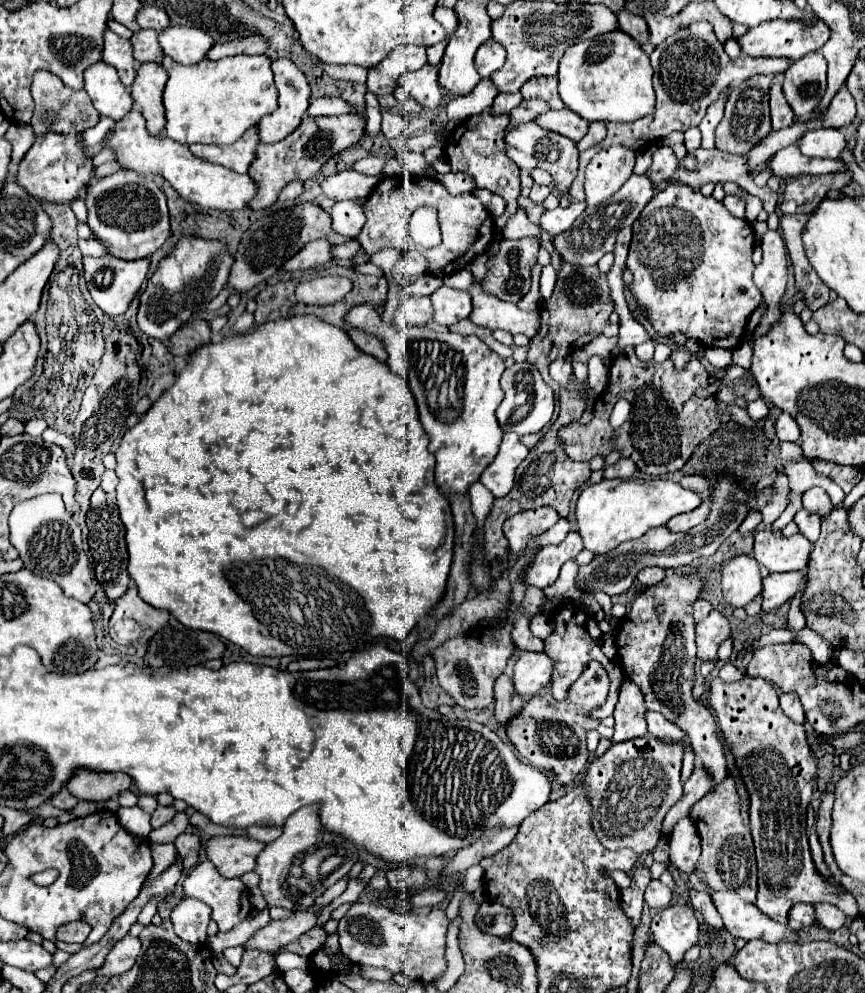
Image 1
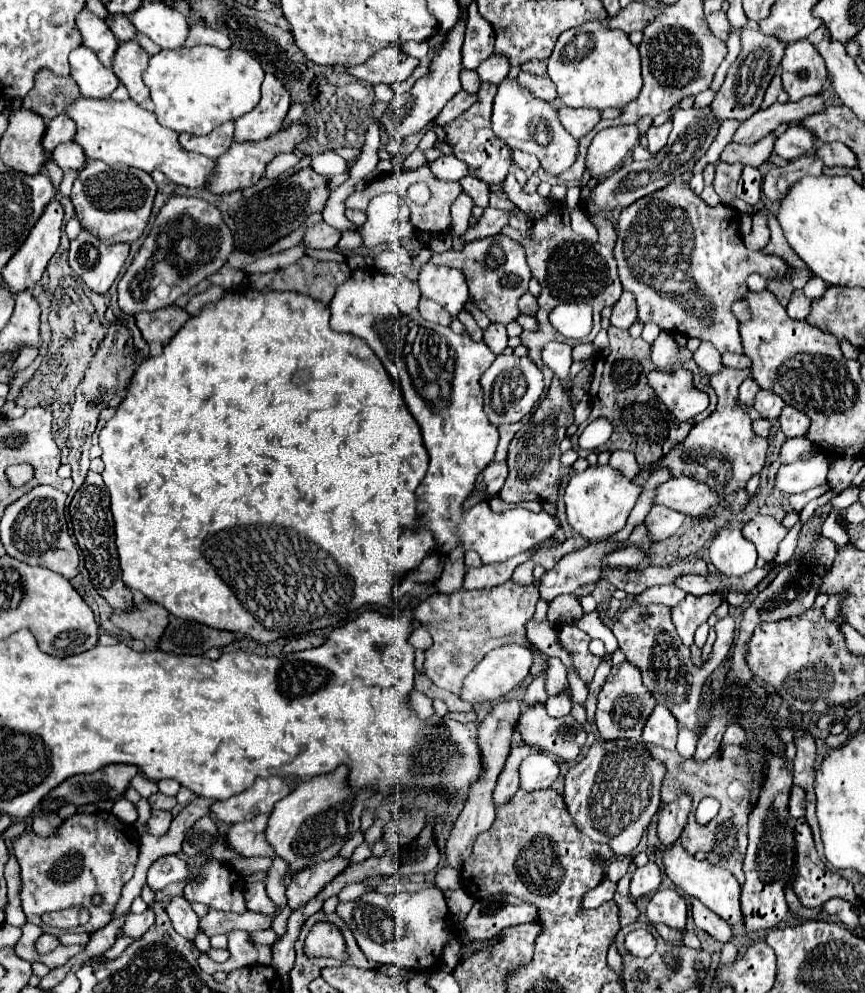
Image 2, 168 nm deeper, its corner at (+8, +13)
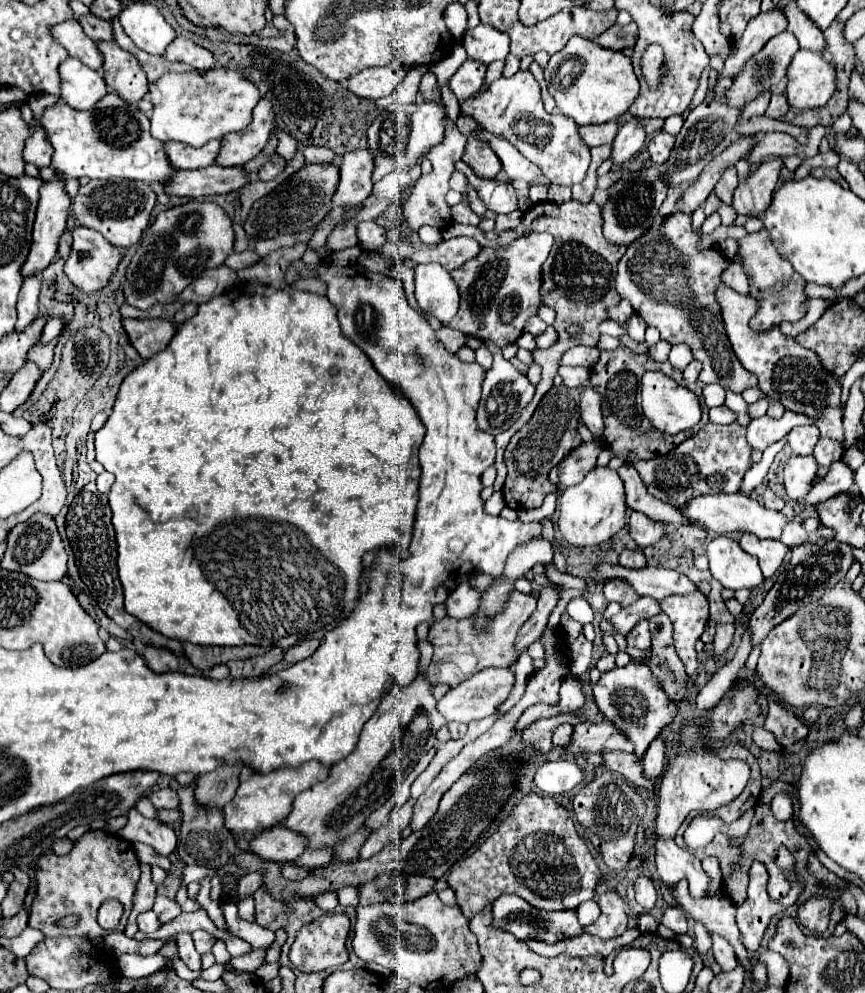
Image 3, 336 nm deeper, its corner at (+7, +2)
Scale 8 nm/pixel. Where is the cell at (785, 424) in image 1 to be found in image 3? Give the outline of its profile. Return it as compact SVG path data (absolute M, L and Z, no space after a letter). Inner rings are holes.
M796 426L788 432L788 446L794 454L806 456L812 454L816 442L818 442L818 430L816 426Z

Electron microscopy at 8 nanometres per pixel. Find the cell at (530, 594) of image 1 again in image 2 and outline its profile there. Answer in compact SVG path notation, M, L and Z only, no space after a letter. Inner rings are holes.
M507 581L503 585L479 591L459 589L453 595L435 593L421 601L415 609L415 619L427 627L433 637L433 647L425 651L425 675L441 689L459 693L463 679L491 651L503 645L525 645L525 627L535 613L539 589L535 585L519 585Z

